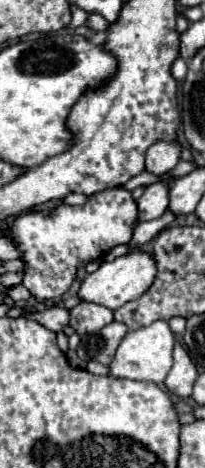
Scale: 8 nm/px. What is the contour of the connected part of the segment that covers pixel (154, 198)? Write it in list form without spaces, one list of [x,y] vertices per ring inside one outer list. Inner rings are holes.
[[[152,183],[138,199],[138,221],[158,219],[170,205],[170,189],[166,183]]]

